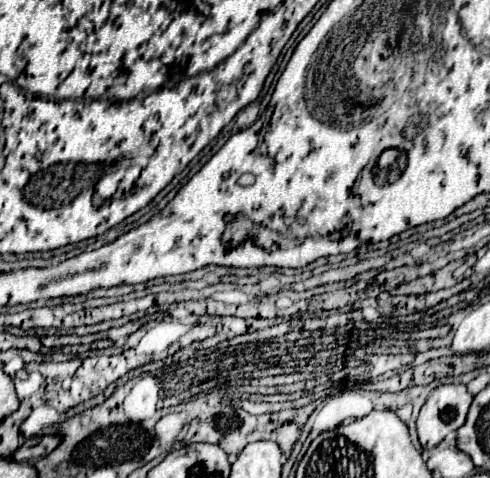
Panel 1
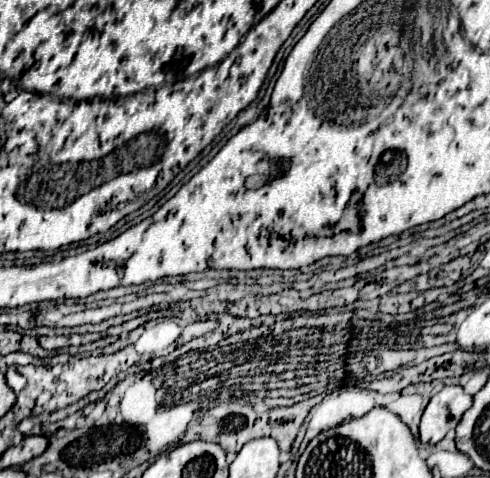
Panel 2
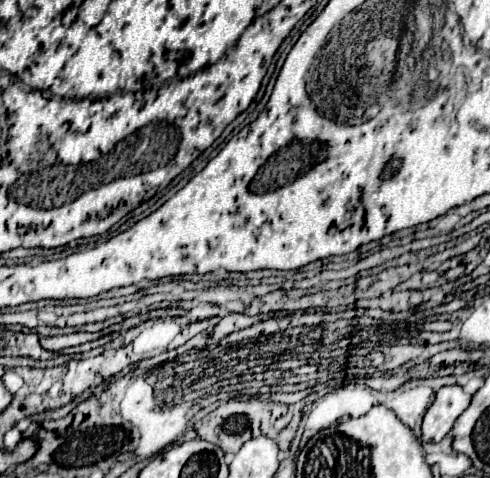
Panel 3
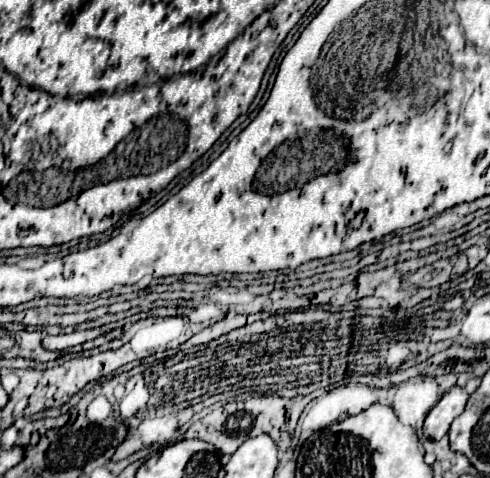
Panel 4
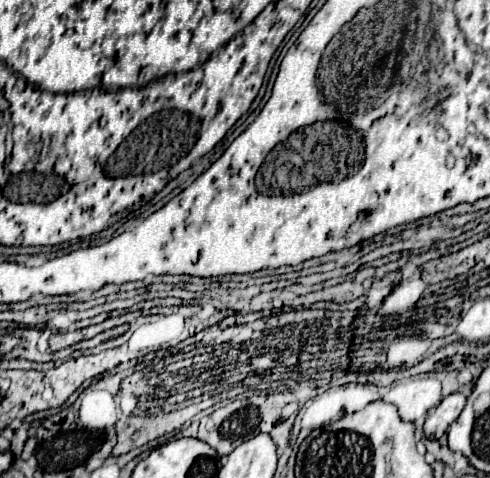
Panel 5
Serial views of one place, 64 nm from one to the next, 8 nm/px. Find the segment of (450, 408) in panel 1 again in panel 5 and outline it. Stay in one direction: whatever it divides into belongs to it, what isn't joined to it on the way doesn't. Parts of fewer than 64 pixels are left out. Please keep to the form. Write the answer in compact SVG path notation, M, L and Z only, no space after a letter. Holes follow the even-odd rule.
M452 392L450 396L446 396L426 418L424 424L424 436L426 438L440 438L448 426L460 416L460 412L464 410L466 404L466 396L462 392Z

